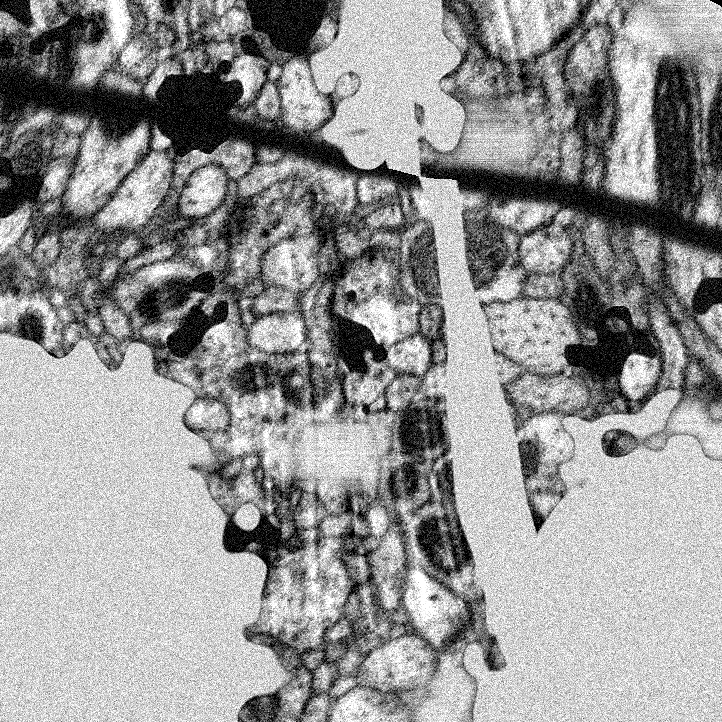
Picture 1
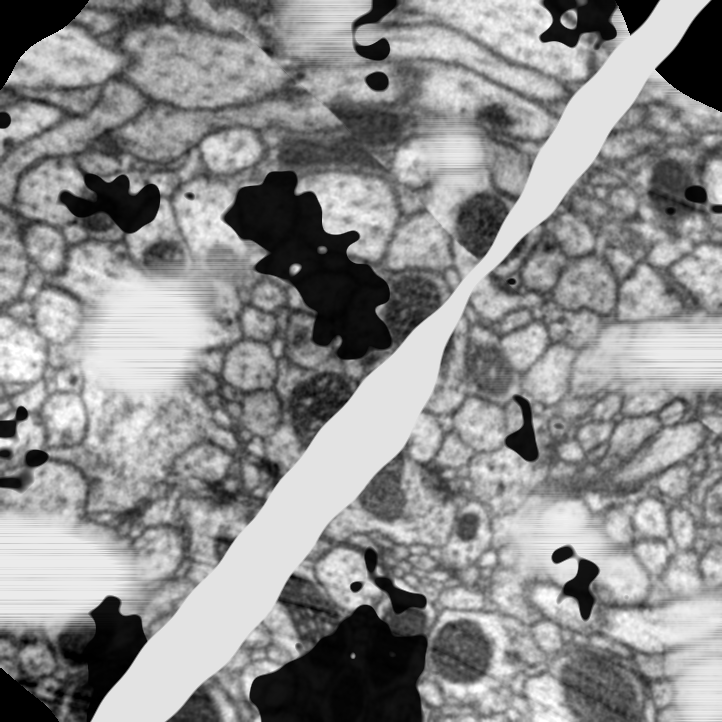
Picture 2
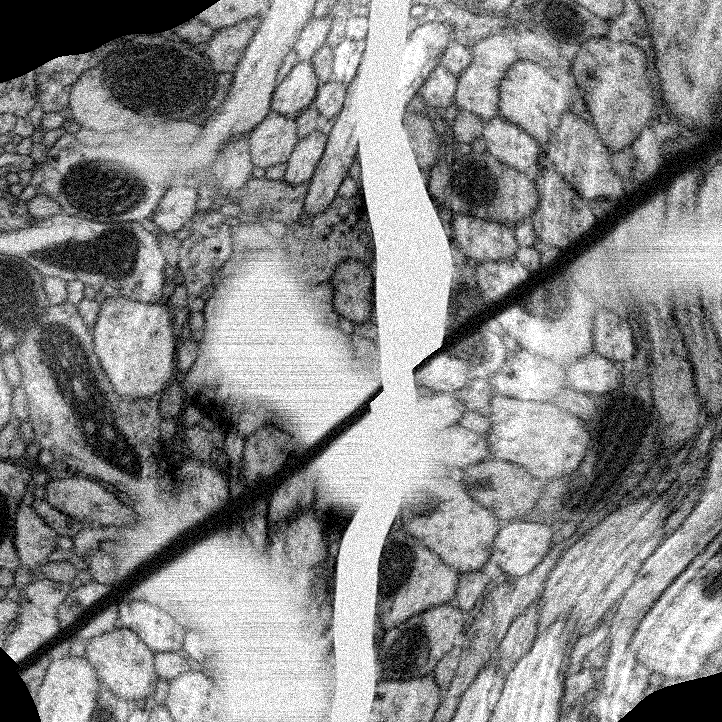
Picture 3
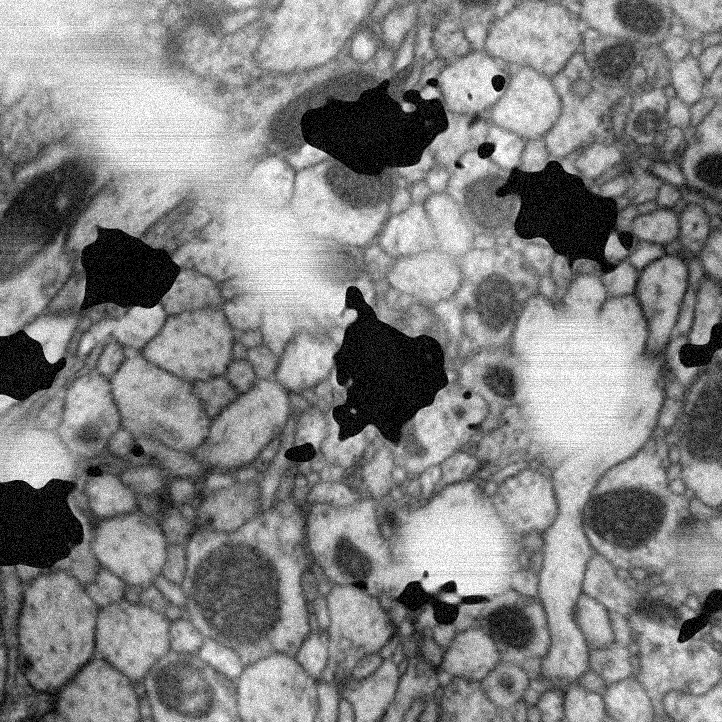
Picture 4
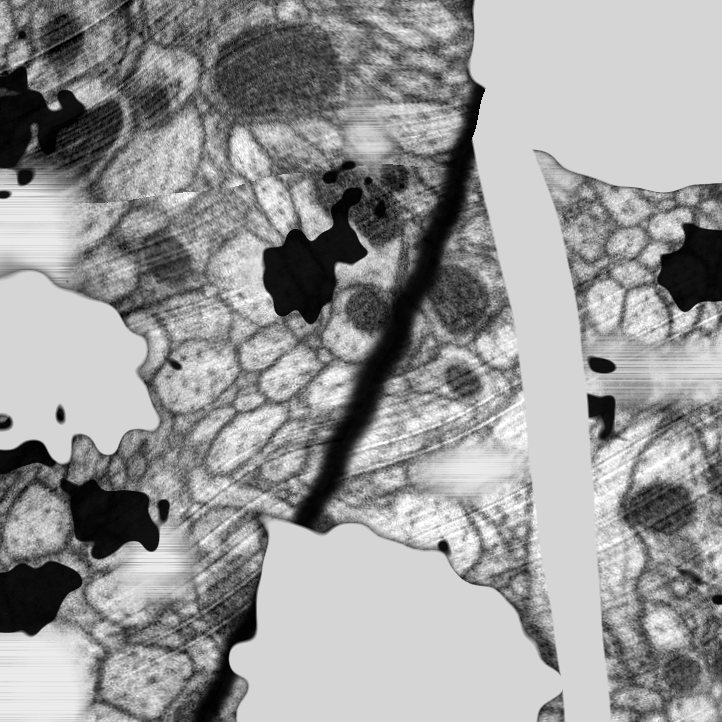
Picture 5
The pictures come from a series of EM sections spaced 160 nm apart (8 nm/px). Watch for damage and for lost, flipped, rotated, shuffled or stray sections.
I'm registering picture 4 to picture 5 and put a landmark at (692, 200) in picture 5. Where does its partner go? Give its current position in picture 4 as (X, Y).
(668, 203)

